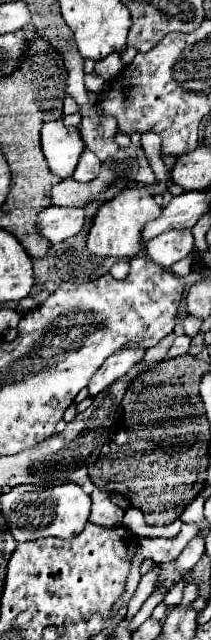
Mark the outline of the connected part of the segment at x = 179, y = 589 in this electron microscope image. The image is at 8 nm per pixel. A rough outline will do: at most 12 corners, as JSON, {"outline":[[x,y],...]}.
{"outline":[[188,578],[180,580],[170,586],[164,602],[168,606],[176,606],[184,596],[184,588]]}

